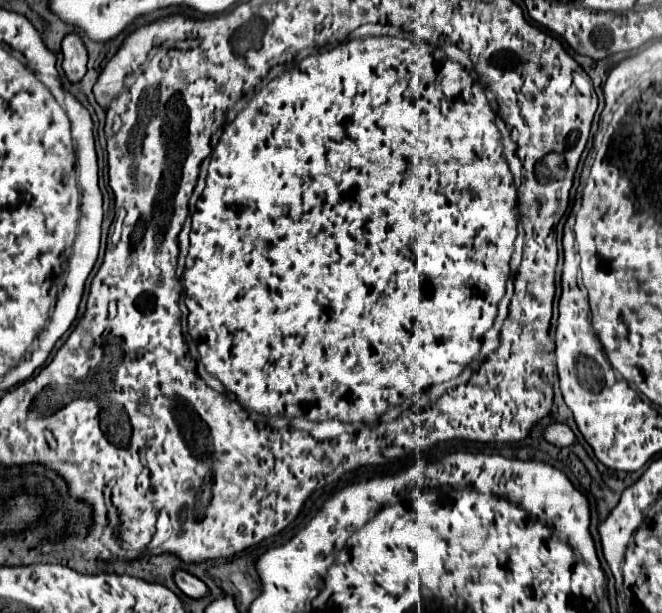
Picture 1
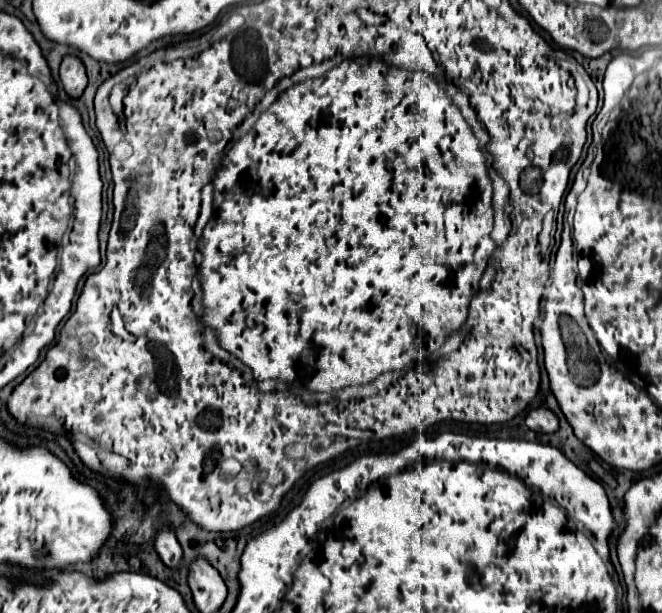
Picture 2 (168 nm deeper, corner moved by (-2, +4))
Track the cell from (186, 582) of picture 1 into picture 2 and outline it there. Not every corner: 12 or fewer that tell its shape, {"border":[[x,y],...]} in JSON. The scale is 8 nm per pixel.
{"border":[[172,530],[156,536],[156,550],[168,568],[182,564],[182,548]]}

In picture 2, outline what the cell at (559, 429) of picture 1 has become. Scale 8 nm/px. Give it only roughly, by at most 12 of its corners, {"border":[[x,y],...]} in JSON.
{"border":[[548,408],[530,410],[524,422],[540,434],[560,428],[558,416]]}

